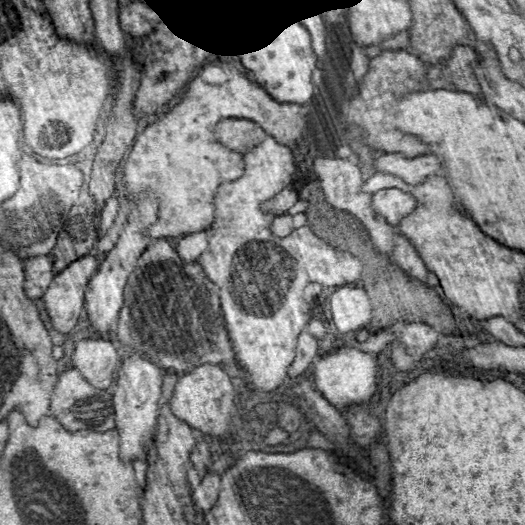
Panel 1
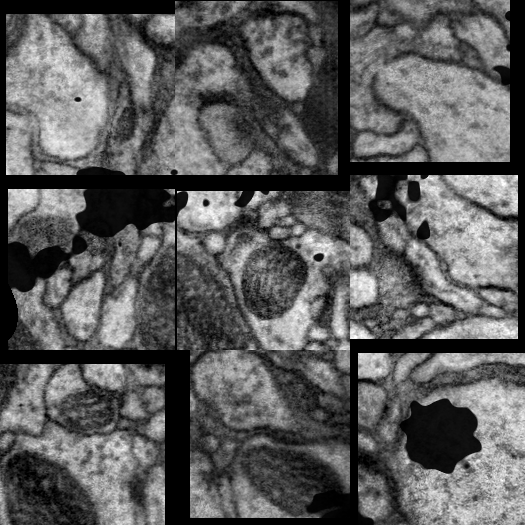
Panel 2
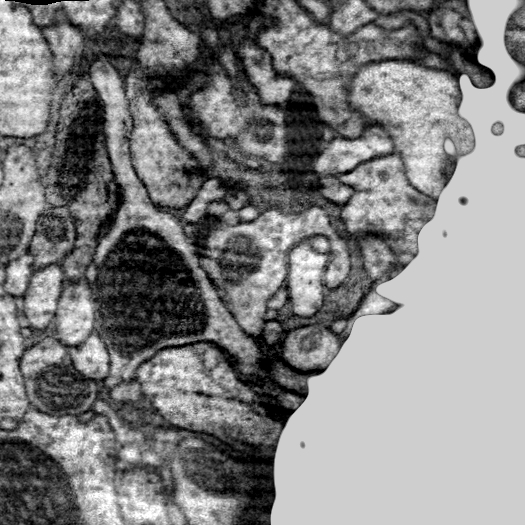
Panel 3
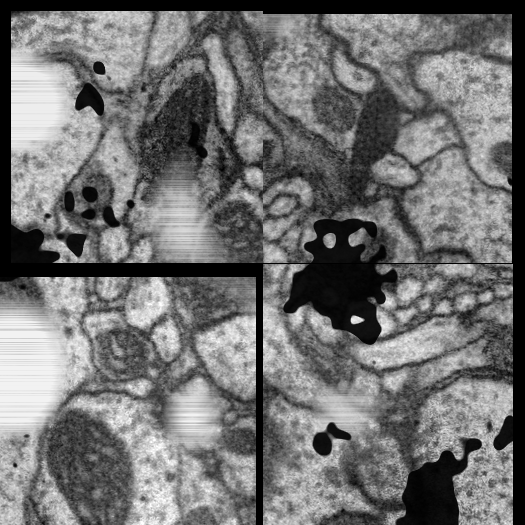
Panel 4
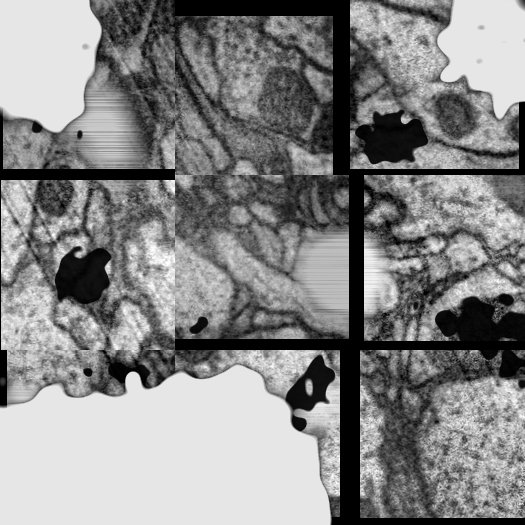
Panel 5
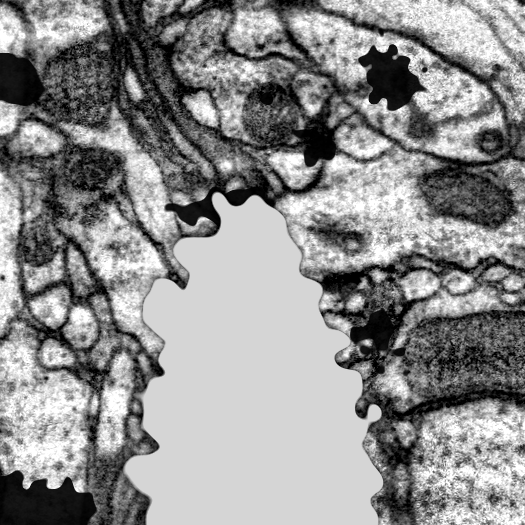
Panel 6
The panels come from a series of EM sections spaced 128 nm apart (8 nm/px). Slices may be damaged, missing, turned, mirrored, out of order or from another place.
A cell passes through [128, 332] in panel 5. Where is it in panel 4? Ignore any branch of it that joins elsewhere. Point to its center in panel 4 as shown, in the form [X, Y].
[148, 301]

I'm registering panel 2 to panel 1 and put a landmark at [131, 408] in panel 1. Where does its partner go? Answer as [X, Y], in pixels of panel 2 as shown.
[131, 409]

